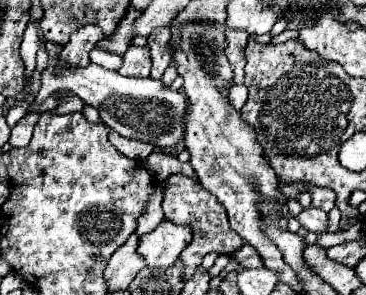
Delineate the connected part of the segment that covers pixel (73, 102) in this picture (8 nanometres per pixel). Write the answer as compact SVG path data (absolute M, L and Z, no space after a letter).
M67 92L67 100L65 100L65 104L59 104L53 112L61 112L61 114L65 114L65 112L73 112L73 110L81 110L81 106L85 106L85 104L81 104L81 100L75 96L75 94L69 94Z

